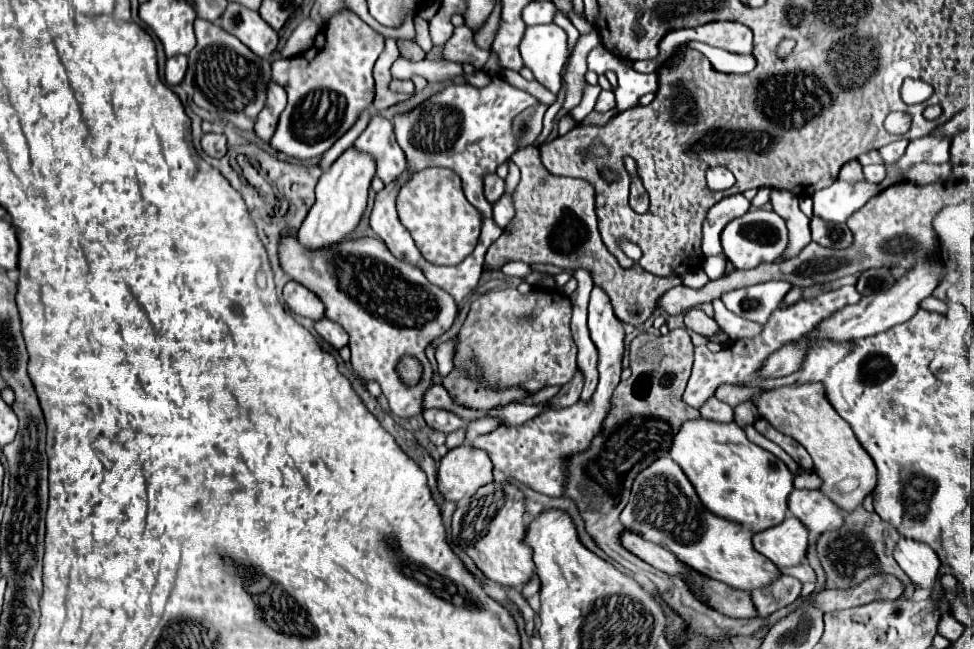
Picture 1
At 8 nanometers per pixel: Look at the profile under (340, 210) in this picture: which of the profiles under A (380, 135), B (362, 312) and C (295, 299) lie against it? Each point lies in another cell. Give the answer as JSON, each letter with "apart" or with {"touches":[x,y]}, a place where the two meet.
{"A":{"touches":[369,156]},"B":{"touches":[319,249]},"C":"apart"}

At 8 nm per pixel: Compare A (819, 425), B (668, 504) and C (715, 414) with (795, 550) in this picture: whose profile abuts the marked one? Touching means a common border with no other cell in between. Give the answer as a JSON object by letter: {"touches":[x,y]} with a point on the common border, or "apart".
{"A":"apart","B":{"touches":[762,554]},"C":"apart"}

